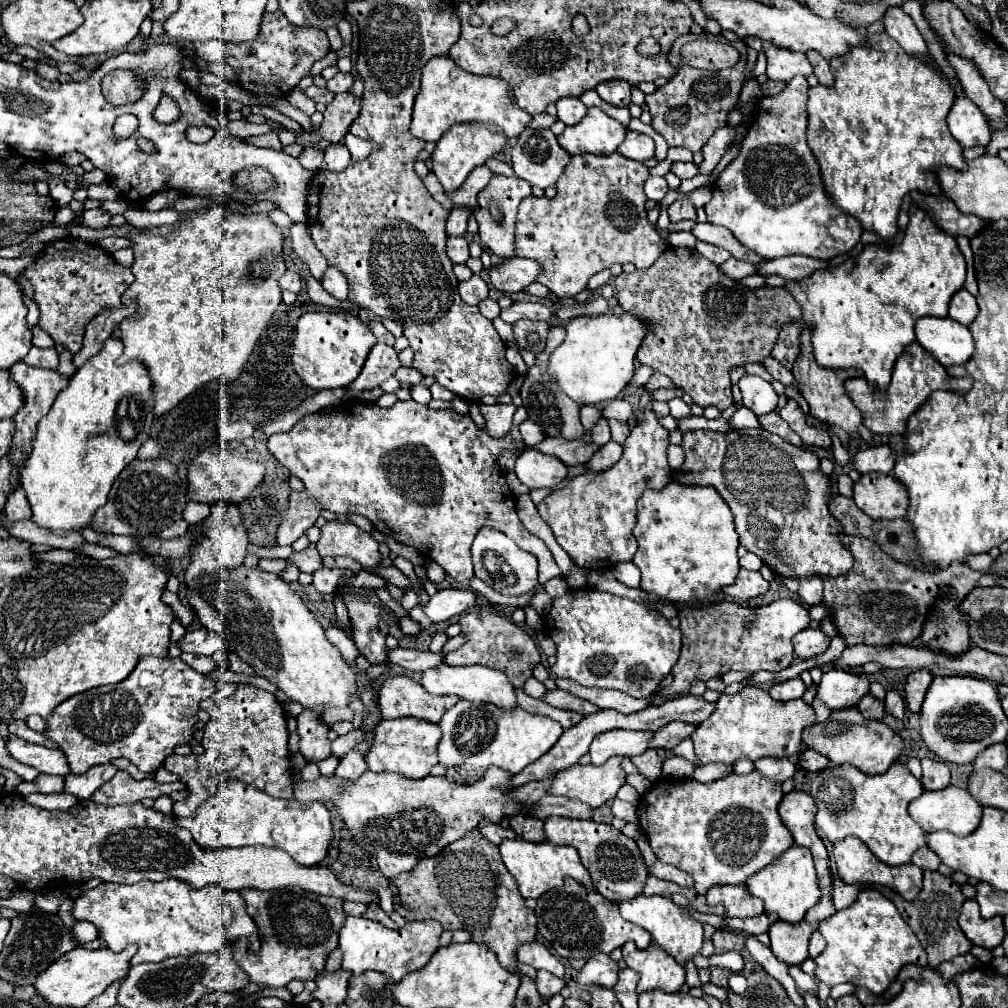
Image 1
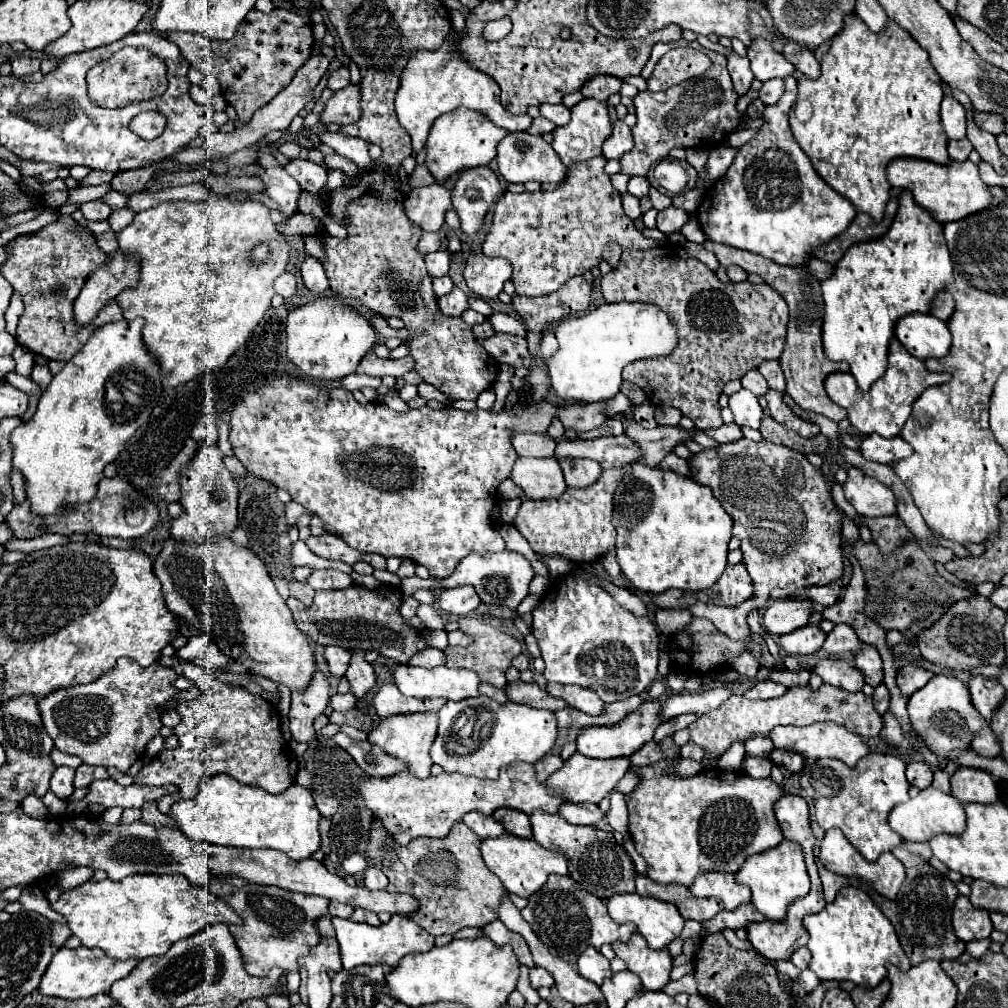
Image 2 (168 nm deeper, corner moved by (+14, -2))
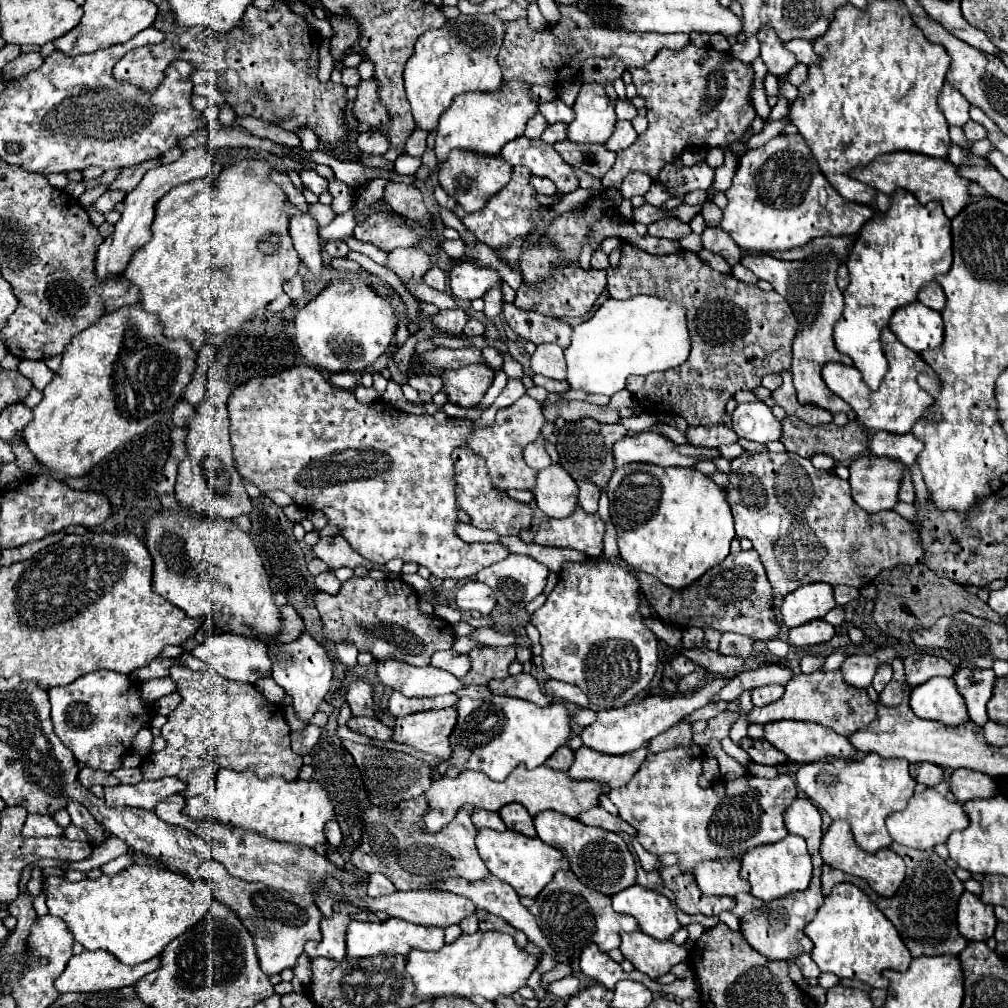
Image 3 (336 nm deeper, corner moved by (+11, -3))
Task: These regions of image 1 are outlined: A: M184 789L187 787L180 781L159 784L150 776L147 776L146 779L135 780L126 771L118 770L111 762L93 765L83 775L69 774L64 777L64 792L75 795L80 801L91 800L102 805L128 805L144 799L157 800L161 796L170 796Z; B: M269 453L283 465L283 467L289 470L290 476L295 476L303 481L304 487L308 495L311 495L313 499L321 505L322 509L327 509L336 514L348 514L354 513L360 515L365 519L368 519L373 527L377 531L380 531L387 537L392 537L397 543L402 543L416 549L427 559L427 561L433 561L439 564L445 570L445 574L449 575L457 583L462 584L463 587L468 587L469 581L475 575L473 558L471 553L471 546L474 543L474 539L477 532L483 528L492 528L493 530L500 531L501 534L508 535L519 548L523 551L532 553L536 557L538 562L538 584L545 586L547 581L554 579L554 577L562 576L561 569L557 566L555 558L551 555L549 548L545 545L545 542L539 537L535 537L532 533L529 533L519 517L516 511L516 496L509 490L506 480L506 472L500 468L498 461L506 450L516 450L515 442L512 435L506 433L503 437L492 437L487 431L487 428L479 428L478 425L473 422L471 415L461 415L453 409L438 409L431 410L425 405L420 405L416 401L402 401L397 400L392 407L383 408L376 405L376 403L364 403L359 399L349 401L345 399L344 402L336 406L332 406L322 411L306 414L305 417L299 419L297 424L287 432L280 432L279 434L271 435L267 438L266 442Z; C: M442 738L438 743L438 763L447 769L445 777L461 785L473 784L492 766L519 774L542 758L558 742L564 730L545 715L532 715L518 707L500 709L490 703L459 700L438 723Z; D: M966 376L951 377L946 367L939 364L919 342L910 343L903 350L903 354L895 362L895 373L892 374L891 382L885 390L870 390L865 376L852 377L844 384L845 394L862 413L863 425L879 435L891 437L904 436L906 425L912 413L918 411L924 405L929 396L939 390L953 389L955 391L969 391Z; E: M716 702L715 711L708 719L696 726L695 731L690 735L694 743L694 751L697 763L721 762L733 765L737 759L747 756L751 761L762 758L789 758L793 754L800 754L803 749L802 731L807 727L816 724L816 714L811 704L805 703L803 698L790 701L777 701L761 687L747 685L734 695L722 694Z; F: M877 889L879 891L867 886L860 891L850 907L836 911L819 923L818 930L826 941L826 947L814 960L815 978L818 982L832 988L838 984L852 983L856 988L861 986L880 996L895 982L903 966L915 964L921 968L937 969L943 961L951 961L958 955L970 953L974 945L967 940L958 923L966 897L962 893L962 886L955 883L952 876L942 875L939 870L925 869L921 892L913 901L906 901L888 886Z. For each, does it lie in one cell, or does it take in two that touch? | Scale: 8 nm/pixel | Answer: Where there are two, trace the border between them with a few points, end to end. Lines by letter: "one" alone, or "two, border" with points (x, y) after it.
A: two, border (117, 769), (110, 778), (90, 795), (90, 799)
B: one
C: one
D: one
E: one
F: two, border (879, 891), (894, 905), (904, 922), (914, 932), (927, 955), (928, 967)

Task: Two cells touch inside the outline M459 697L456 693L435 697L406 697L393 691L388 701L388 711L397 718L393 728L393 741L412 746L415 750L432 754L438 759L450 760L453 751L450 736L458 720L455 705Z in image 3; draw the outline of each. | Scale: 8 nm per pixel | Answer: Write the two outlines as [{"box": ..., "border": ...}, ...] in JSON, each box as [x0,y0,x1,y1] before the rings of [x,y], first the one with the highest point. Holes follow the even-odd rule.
[{"box":[388,691,459,719],"border":[[[393,691],[389,696],[388,711],[398,719],[416,712],[455,707],[459,697],[456,693],[435,697],[406,697],[400,692]]]},{"box":[393,707,457,760],"border":[[[456,707],[398,717],[393,728],[393,741],[412,746],[415,750],[432,754],[438,759],[450,760],[453,751],[450,736],[457,720]]]}]

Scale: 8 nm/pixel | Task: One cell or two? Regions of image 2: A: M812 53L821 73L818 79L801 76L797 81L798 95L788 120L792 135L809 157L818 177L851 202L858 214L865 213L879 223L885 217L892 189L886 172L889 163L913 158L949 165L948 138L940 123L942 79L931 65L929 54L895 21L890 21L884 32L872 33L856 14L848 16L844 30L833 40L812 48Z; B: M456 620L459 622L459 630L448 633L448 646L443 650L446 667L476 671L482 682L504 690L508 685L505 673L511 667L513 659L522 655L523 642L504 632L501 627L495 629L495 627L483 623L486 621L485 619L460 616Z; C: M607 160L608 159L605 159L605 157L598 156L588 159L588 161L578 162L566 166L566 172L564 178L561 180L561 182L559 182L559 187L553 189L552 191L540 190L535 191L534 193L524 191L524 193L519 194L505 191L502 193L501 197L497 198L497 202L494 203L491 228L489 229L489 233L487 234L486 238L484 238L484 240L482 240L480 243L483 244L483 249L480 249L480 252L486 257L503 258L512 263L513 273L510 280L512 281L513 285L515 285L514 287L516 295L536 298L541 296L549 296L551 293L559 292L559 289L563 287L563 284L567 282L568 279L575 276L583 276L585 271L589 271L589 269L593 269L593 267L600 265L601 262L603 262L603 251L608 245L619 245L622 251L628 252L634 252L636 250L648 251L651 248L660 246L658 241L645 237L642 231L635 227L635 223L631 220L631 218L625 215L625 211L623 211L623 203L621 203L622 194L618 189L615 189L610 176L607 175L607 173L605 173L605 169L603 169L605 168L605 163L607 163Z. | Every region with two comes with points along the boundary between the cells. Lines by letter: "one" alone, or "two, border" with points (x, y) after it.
A: one
B: two, border (459, 630), (464, 632), (471, 639), (471, 642), (465, 645), (448, 646)
C: one

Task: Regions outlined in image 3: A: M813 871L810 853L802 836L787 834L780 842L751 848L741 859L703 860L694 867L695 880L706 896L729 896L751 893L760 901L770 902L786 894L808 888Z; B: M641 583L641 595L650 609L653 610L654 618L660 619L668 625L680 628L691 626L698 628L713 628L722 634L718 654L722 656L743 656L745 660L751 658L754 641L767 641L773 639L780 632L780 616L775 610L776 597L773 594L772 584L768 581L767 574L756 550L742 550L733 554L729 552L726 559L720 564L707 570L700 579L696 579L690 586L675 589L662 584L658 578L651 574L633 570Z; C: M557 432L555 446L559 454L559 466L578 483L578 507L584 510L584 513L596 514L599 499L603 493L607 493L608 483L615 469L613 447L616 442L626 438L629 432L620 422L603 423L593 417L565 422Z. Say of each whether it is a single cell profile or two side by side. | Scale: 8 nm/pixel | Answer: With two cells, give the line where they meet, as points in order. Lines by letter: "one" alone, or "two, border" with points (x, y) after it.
A: two, border (741, 859), (738, 873), (748, 883), (751, 892)
B: two, border (722, 635), (725, 632), (741, 633), (748, 635), (754, 640)
C: two, border (577, 482), (580, 480), (589, 481), (602, 493)

